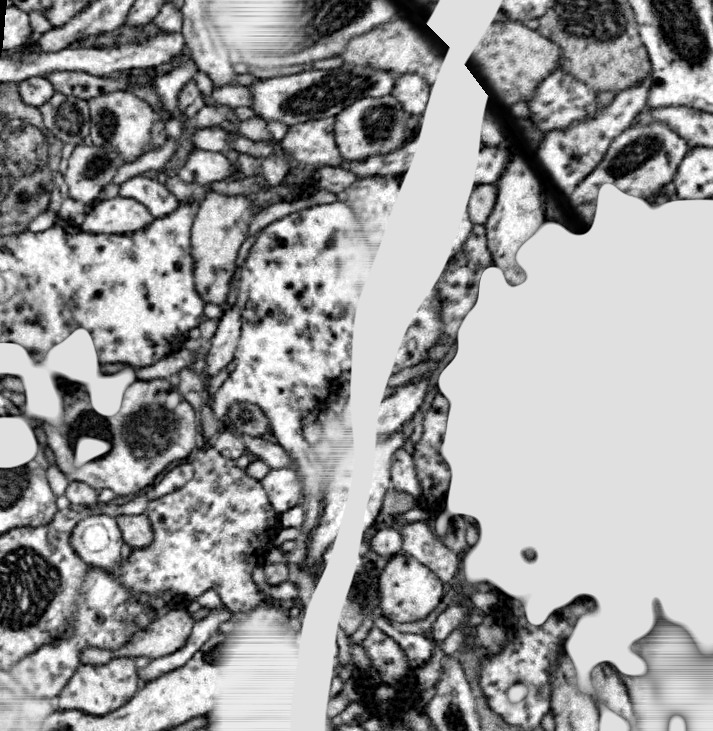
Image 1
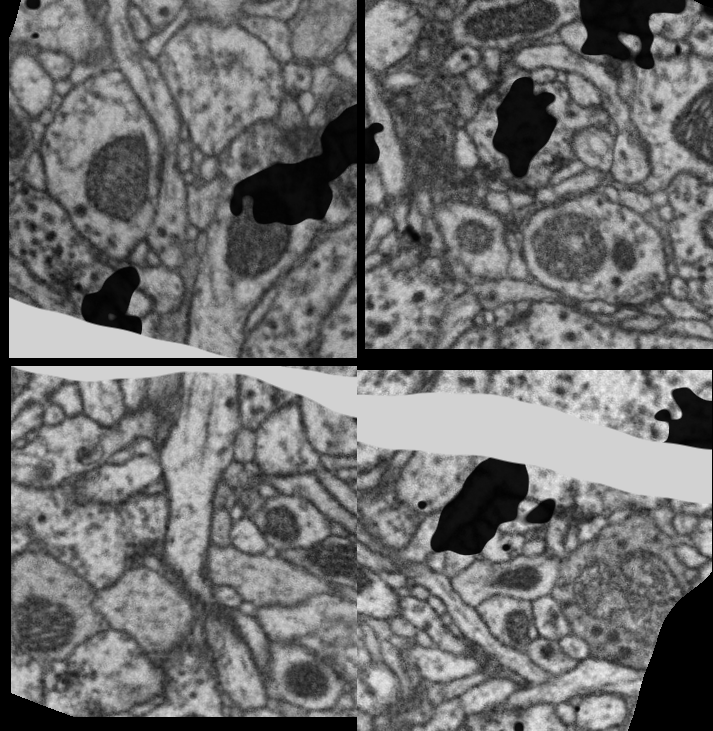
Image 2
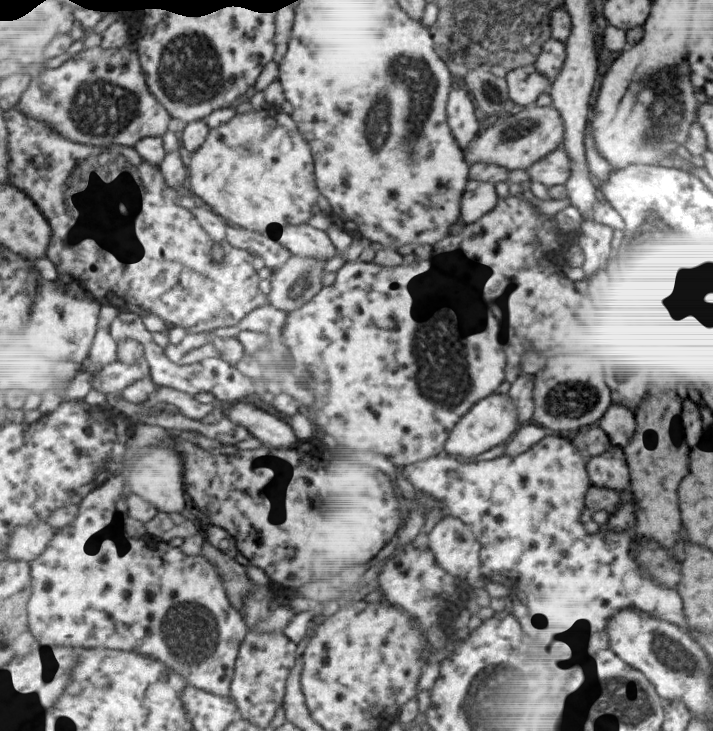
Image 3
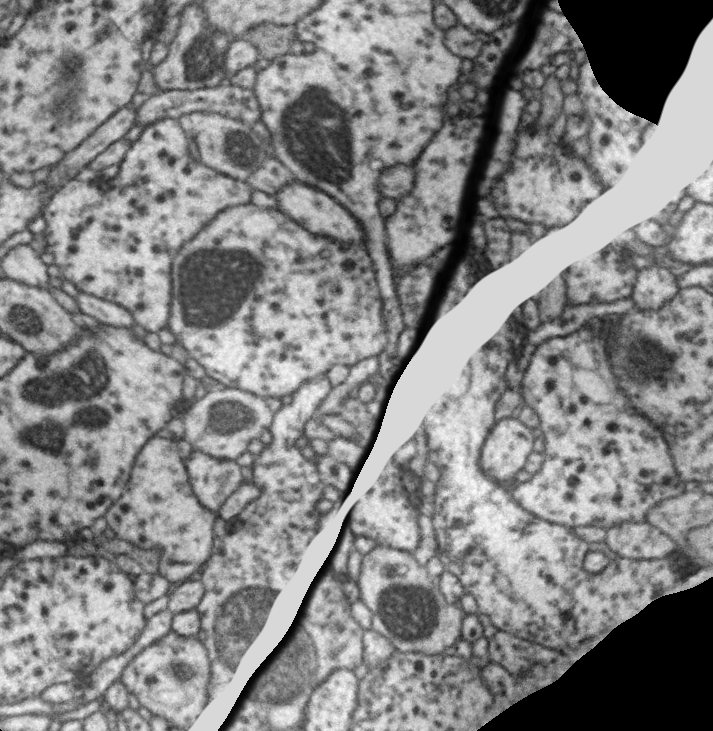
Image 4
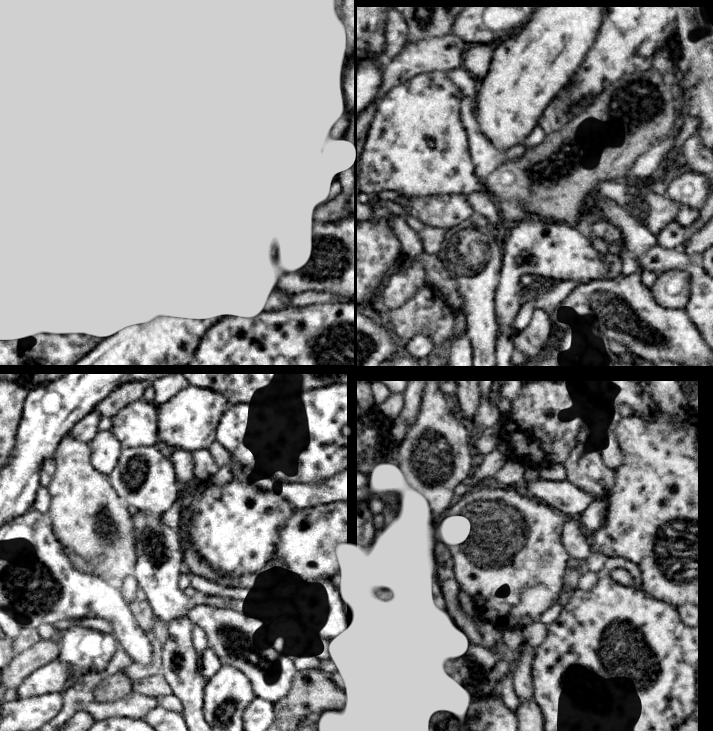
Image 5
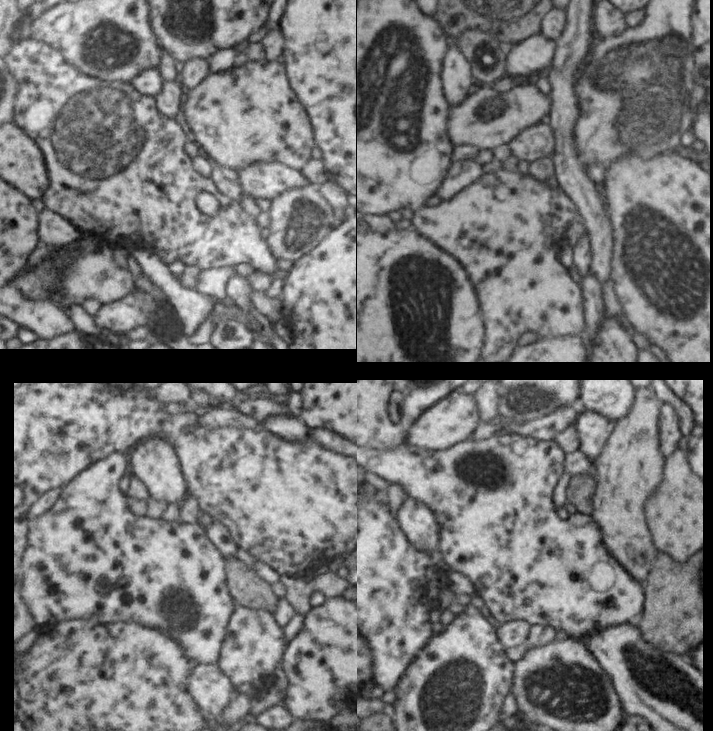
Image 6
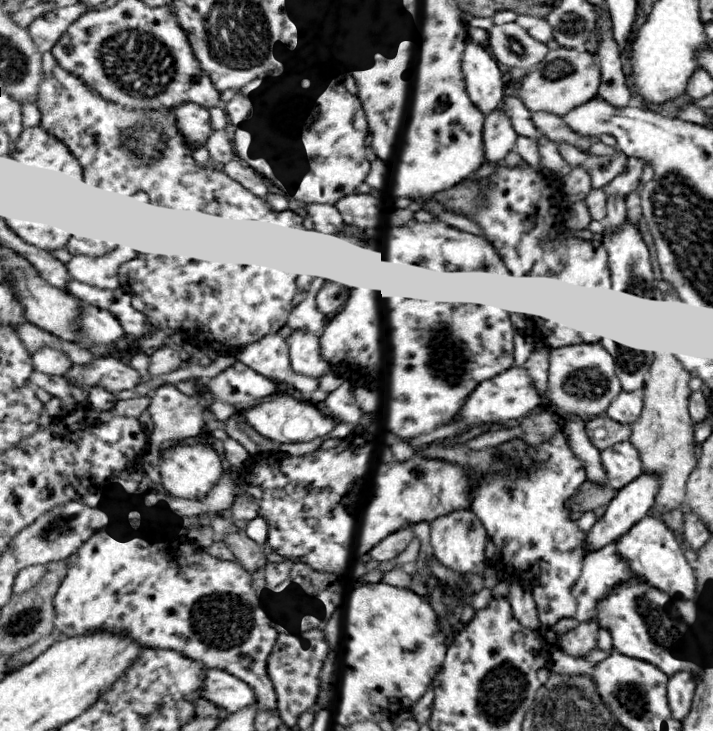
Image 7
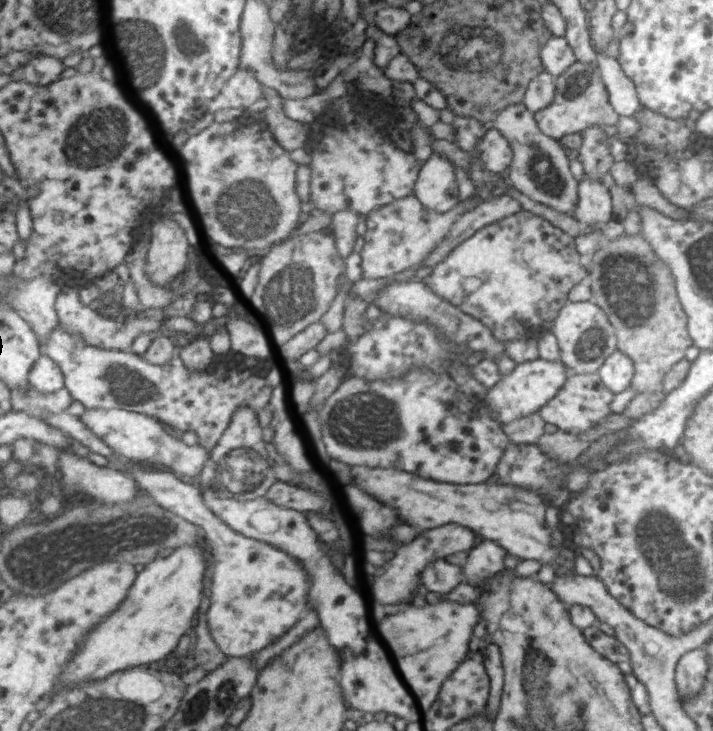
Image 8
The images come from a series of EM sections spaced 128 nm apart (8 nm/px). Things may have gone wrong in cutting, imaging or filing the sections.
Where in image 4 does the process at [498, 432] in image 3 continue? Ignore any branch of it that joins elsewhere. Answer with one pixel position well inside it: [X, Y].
[304, 202]

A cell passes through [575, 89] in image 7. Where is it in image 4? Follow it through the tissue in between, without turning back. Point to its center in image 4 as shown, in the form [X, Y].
[31, 315]

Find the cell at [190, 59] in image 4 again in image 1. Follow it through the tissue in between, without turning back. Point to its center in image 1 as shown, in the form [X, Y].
[311, 93]

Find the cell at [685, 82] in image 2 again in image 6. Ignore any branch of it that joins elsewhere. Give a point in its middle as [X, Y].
[110, 36]

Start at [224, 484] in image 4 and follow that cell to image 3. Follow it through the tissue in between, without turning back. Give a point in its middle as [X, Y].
[304, 241]

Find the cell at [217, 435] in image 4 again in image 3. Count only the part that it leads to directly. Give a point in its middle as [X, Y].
[295, 284]

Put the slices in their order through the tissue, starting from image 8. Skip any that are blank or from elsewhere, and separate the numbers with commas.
8, 5, 2, 1, 7, 3, 6, 4

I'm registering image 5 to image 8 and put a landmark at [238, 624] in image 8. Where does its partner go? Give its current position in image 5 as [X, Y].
[431, 102]

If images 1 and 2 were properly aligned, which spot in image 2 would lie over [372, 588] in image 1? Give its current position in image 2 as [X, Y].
[415, 43]

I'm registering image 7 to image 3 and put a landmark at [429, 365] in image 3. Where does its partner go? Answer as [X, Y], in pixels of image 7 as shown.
[430, 347]

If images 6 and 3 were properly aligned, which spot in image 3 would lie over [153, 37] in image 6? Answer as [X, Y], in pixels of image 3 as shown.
[153, 93]

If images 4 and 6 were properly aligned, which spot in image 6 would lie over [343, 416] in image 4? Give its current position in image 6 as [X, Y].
[251, 314]

